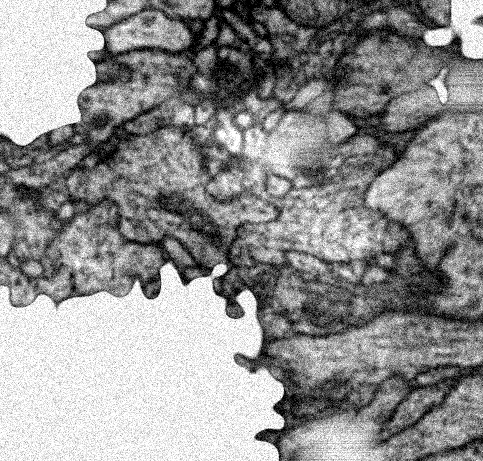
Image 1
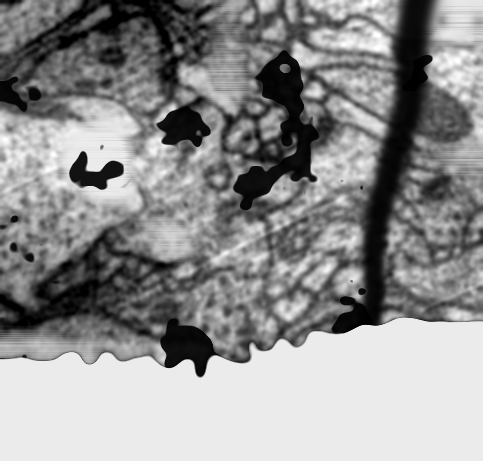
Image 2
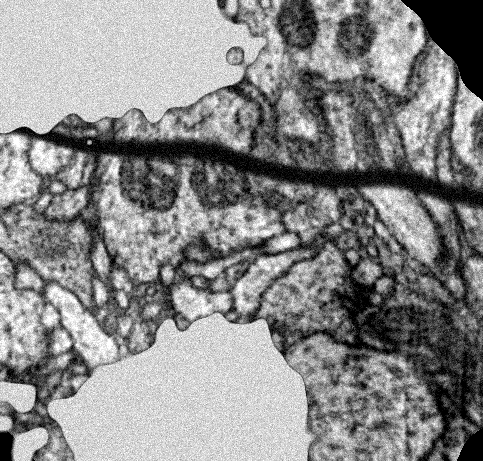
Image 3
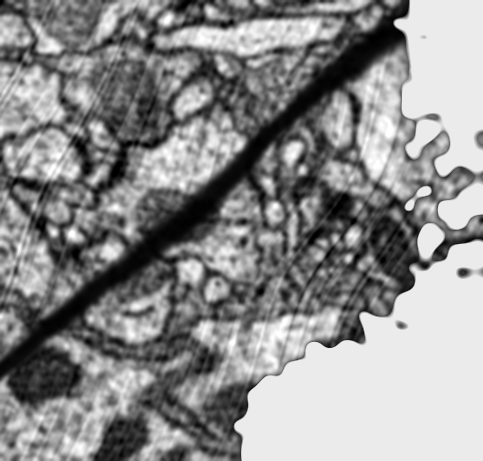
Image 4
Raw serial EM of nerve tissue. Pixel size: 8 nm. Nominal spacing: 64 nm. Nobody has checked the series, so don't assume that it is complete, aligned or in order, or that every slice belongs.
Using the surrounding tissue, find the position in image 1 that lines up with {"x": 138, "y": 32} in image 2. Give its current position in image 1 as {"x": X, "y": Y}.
{"x": 364, "y": 39}

